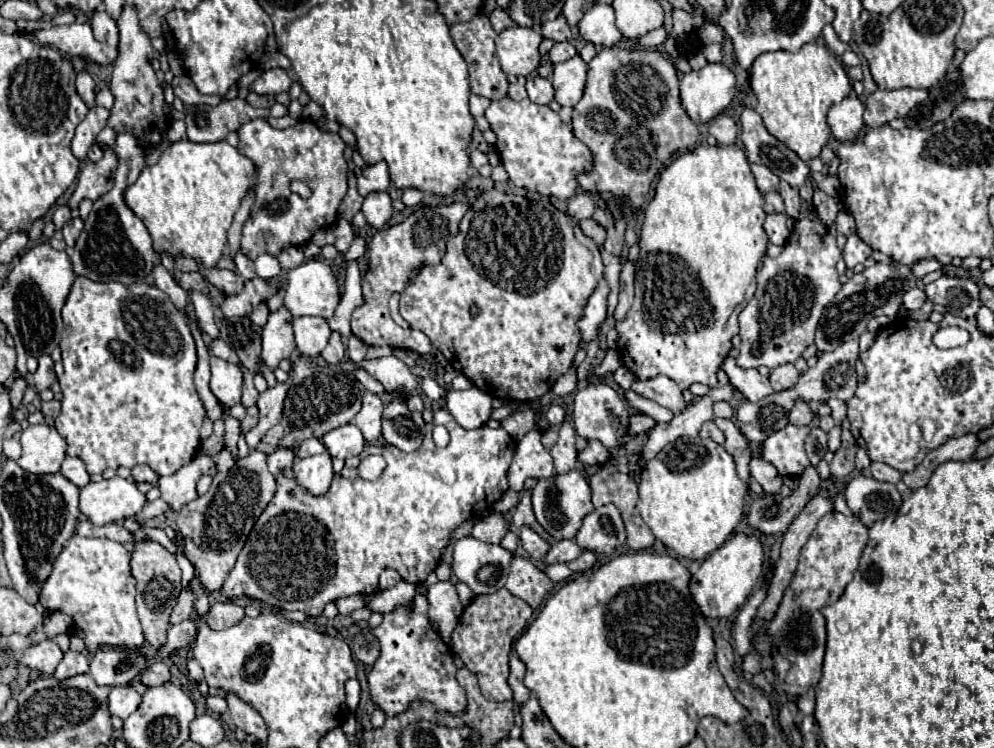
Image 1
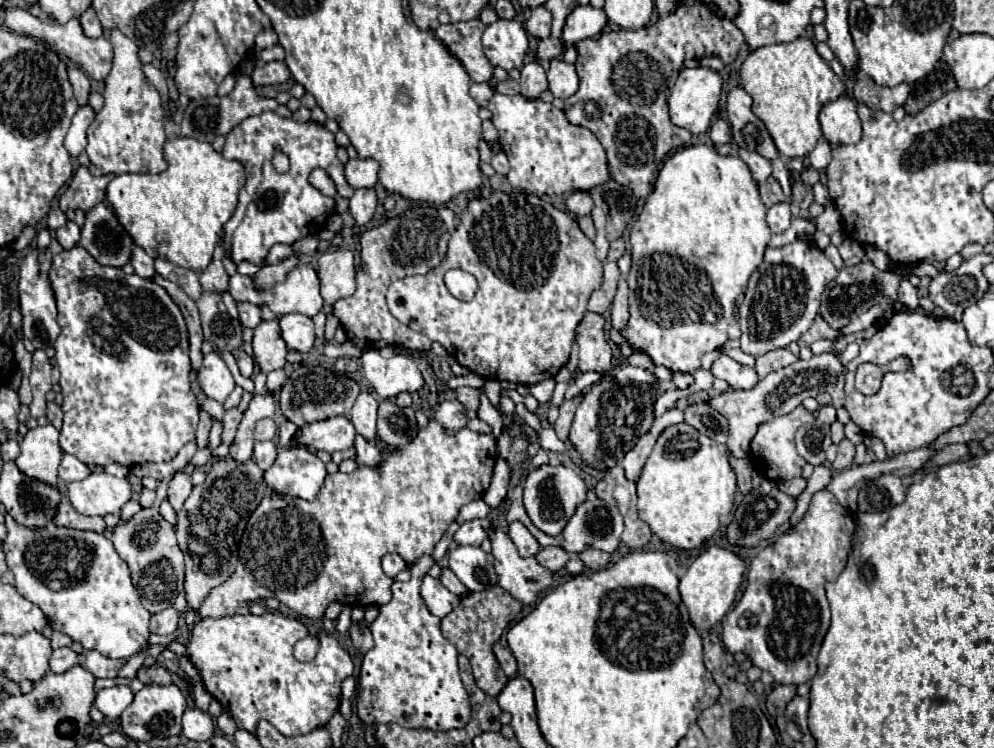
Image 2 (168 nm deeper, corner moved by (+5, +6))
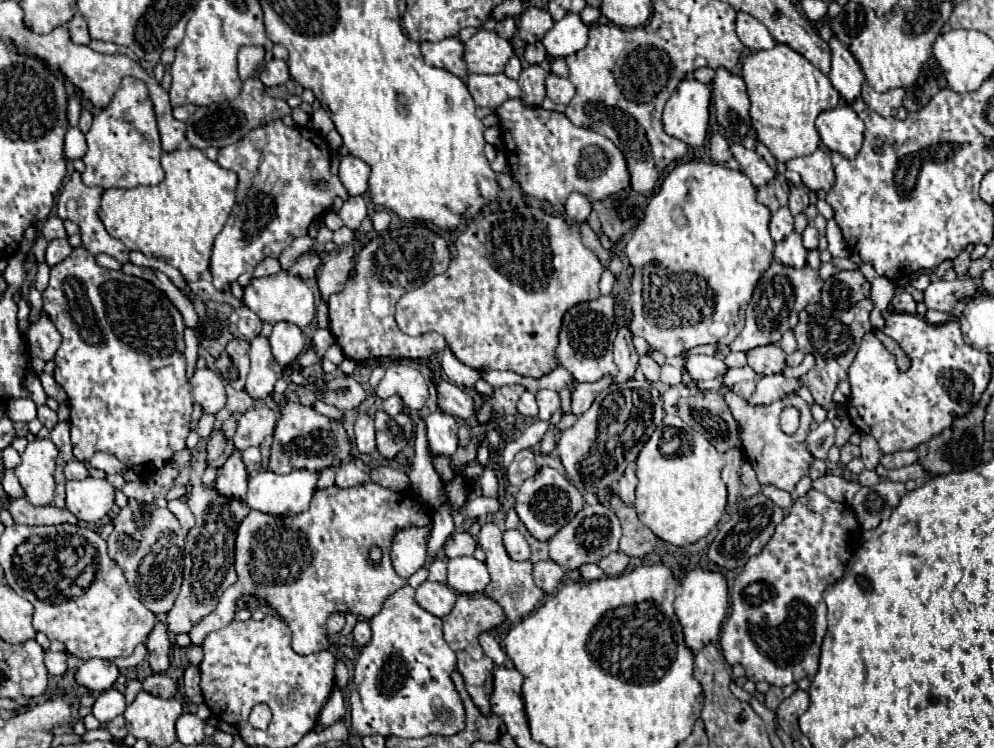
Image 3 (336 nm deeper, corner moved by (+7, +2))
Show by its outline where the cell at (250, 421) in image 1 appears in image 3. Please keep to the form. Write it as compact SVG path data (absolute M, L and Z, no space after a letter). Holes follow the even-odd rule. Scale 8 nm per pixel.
M222 429L212 433L212 437L206 443L206 449L208 449L208 461L218 461L224 455L224 451L226 451L226 437L224 437Z

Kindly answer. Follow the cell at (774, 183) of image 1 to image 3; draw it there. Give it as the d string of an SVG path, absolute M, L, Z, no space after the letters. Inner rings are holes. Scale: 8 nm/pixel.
M732 145L730 149L736 161L740 163L740 171L752 179L754 187L760 187L774 177L774 171L766 165L766 161L756 151L748 151L746 147L740 145Z

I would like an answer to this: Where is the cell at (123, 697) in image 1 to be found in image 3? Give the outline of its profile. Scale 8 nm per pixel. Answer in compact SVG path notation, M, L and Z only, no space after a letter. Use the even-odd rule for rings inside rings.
M108 689L108 691L104 691L104 693L98 695L98 699L96 699L94 707L92 707L92 715L94 715L98 721L108 723L108 721L112 721L114 717L122 715L124 709L126 709L126 699L124 699L124 695L122 695L120 691L116 691L116 689Z

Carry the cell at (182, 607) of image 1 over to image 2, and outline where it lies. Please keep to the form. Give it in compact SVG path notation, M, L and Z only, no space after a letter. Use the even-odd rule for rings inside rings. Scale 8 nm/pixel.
M168 607L160 613L154 613L152 619L150 619L150 633L156 633L156 635L170 635L178 629L178 613Z

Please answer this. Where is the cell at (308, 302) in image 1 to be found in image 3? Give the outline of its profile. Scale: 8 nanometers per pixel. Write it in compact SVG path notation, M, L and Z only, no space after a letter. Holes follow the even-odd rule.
M280 271L270 277L260 277L252 279L250 285L244 287L244 297L242 303L250 307L262 321L268 323L278 323L278 321L288 321L298 327L306 327L312 323L316 315L316 305L314 305L314 295L306 287L306 283L300 277L288 275L286 271Z

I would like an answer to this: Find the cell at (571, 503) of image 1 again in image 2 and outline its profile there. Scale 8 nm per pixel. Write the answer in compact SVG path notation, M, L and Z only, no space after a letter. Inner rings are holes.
M540 465L538 469L532 469L524 483L524 507L532 523L544 531L546 535L560 535L566 527L568 519L574 515L576 507L586 501L586 485L584 481L568 467L564 465Z

